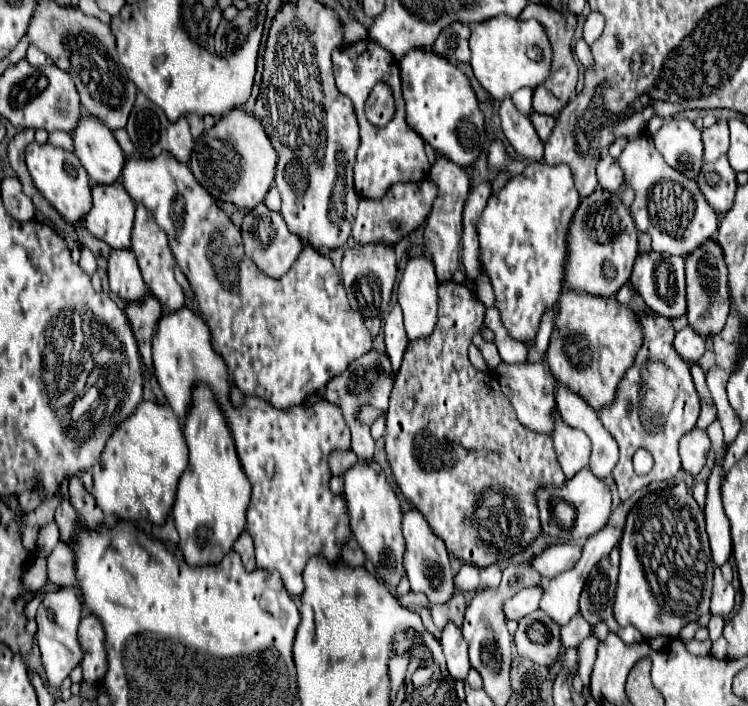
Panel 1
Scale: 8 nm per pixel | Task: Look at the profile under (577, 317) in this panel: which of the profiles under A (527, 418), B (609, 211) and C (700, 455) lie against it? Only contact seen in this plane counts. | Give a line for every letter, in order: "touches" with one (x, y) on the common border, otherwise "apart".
A: touches (549, 370)
B: touches (588, 293)
C: apart

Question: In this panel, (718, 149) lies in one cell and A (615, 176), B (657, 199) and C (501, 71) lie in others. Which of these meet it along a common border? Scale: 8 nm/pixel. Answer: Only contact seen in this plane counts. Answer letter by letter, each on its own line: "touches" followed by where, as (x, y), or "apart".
A: apart
B: apart
C: apart

